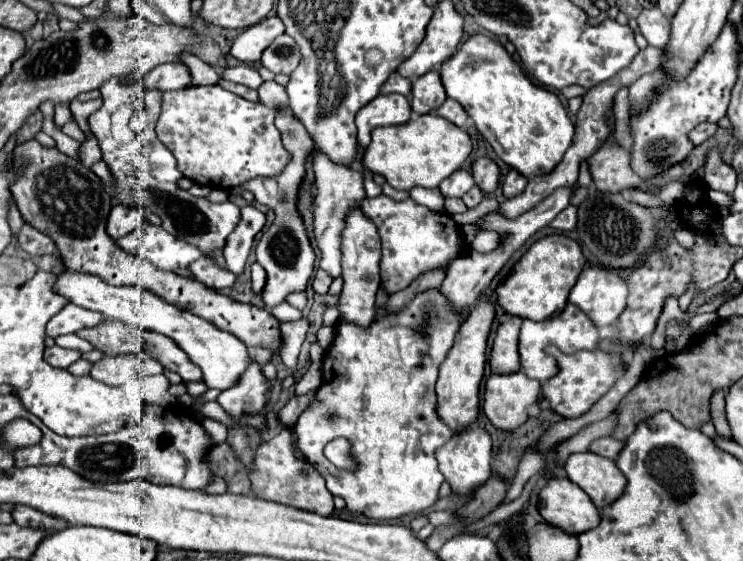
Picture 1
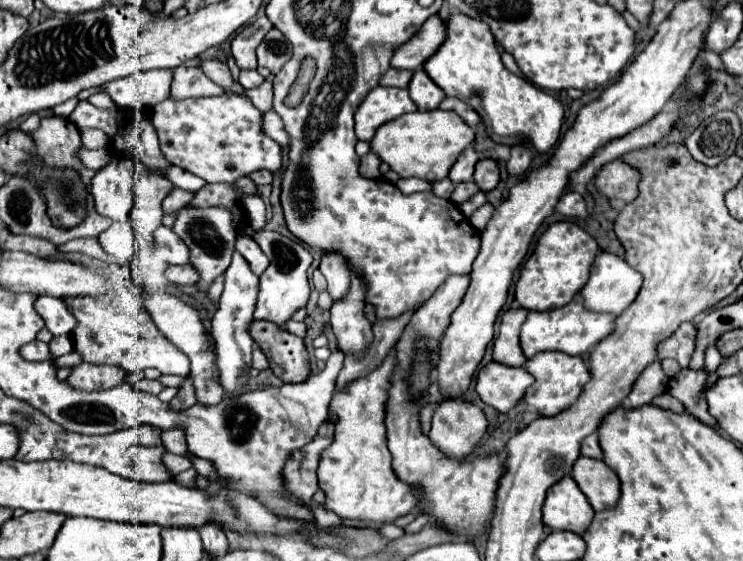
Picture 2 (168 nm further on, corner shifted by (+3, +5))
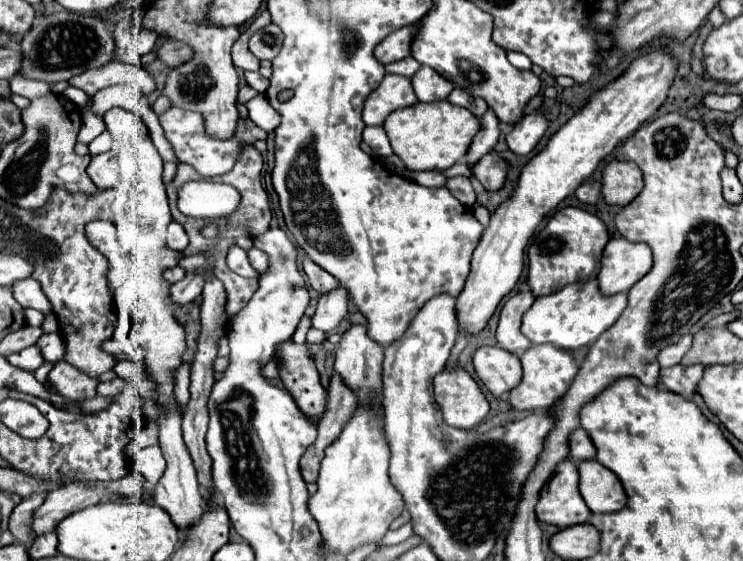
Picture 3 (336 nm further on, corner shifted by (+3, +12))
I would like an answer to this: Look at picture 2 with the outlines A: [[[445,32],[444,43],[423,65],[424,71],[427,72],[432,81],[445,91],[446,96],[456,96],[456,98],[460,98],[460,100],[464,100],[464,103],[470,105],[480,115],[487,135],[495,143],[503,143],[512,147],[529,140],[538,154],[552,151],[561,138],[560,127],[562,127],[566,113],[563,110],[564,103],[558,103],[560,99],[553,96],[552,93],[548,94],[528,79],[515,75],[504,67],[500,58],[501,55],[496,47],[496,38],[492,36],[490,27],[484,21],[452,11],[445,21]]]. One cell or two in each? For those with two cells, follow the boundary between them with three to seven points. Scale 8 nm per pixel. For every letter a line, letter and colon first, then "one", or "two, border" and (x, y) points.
A: one

